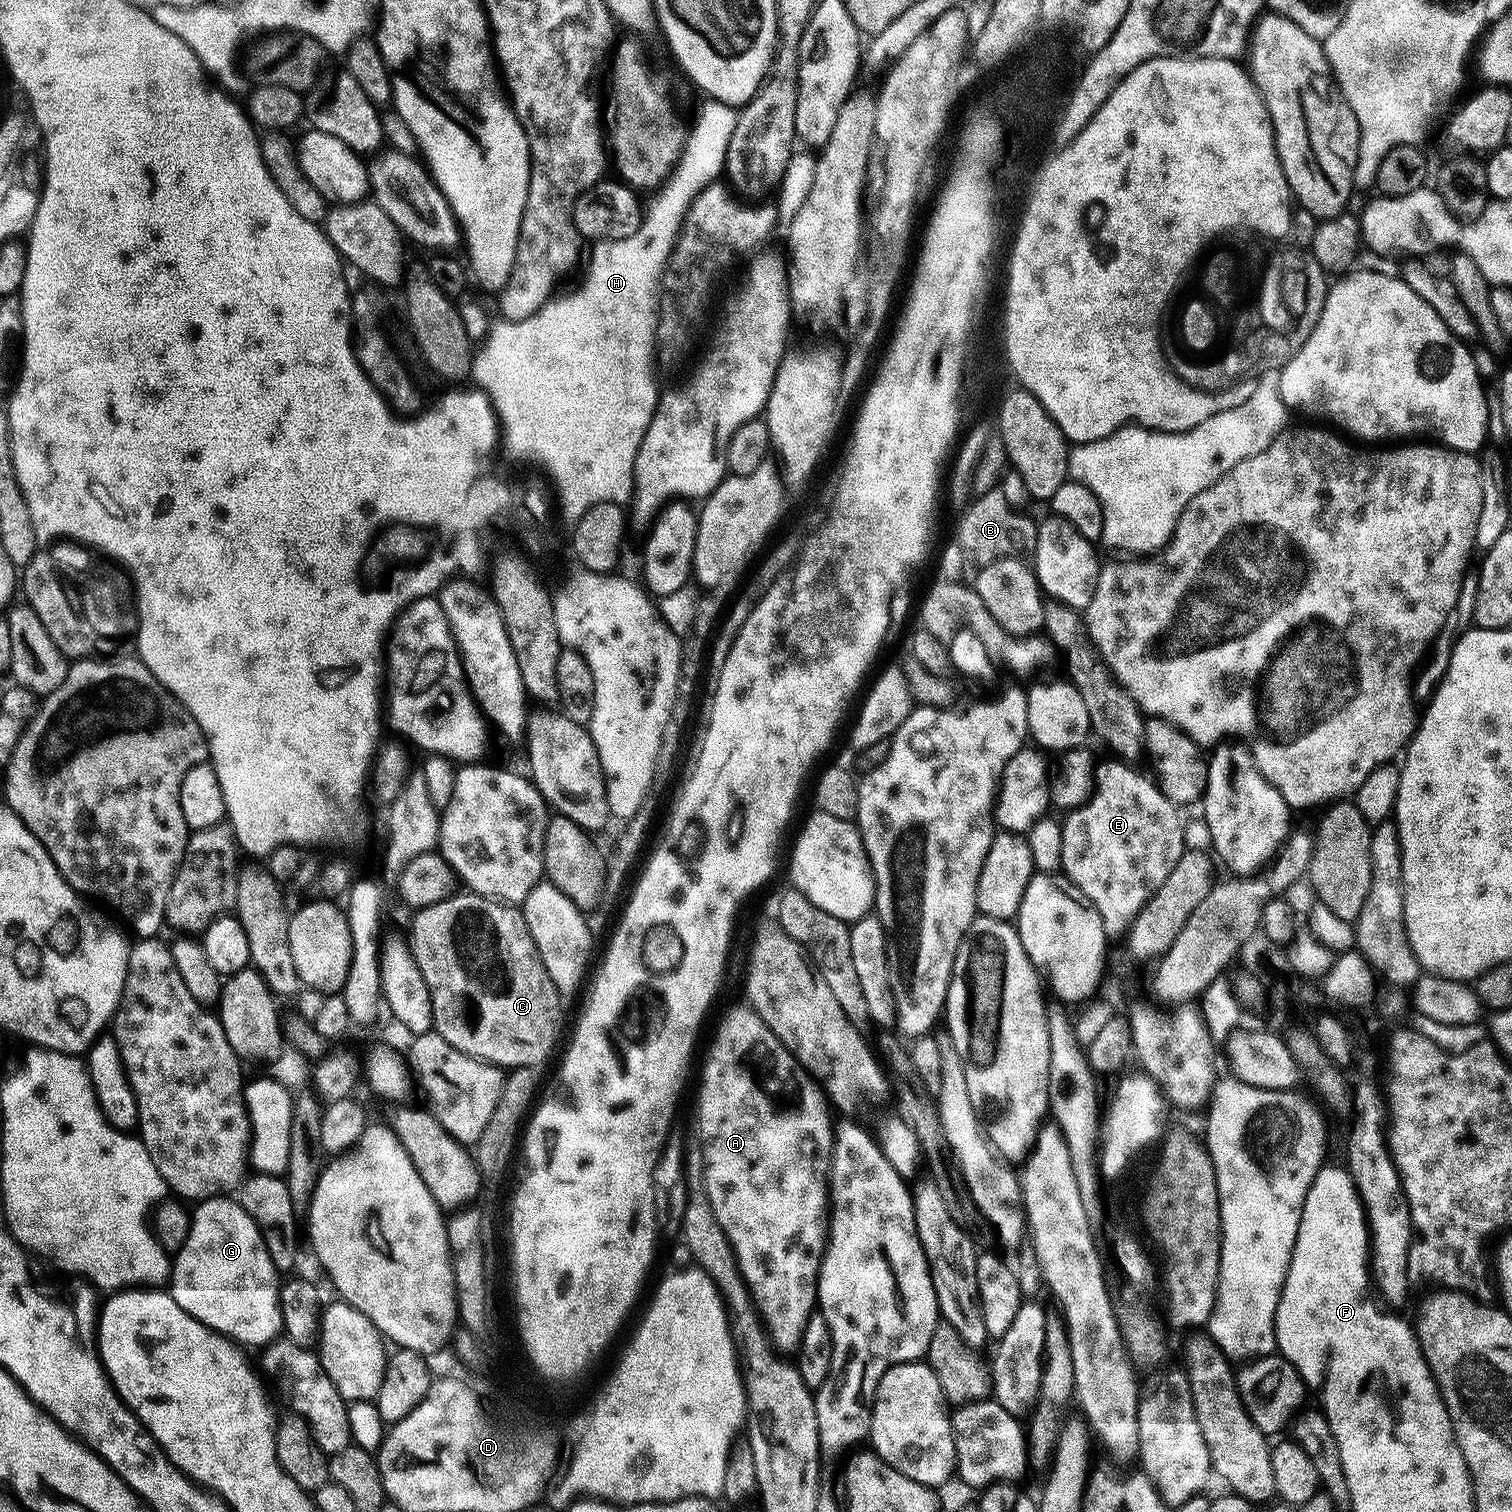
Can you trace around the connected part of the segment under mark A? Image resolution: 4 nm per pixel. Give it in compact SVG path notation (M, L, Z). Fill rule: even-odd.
M743 1006L744 1008L732 1008L724 1017L720 1020L720 1025L716 1028L716 1033L712 1036L712 1045L708 1048L708 1057L704 1060L704 1069L700 1072L700 1097L696 1100L696 1116L700 1119L700 1136L702 1141L702 1147L704 1150L704 1189L706 1194L710 1198L710 1206L714 1210L714 1218L718 1218L718 1226L722 1226L722 1230L726 1234L726 1238L732 1243L732 1249L736 1251L736 1261L740 1267L740 1272L744 1276L744 1282L748 1285L748 1291L752 1293L752 1303L756 1306L756 1311L760 1313L764 1326L767 1328L770 1339L777 1349L785 1350L784 1348L792 1348L791 1350L799 1349L800 1339L804 1333L804 1326L808 1321L809 1316L812 1315L814 1309L817 1307L818 1301L816 1299L816 1280L820 1277L820 1257L824 1254L824 1245L826 1243L826 1205L830 1200L830 1190L825 1184L825 1180L830 1167L830 1161L832 1158L832 1145L834 1143L834 1127L832 1128L832 1120L828 1117L827 1103L824 1104L784 1104L784 1100L792 1100L796 1096L796 1088L792 1085L792 1064L794 1068L794 1056L793 1053L789 1052L787 1045L768 1027L765 1020L756 1013L755 1008L751 1006Z

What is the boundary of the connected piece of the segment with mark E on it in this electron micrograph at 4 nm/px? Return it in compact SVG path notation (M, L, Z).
M1119 758L1104 760L1095 765L1094 787L1087 800L1078 808L1071 809L1068 817L1062 820L1062 862L1063 875L1082 890L1085 900L1089 900L1102 918L1102 926L1109 937L1119 937L1127 933L1128 927L1142 910L1142 906L1166 882L1170 870L1178 866L1185 846L1184 825L1181 809L1172 804L1151 779L1139 776L1135 767L1129 766Z

